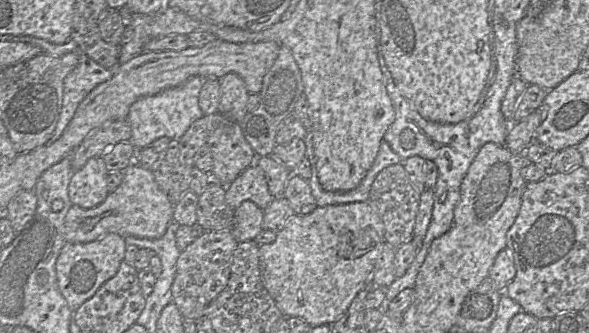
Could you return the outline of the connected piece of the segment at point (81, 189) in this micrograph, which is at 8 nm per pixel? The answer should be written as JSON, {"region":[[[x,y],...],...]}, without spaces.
{"region":[[[102,157],[89,159],[70,180],[68,195],[73,205],[92,209],[109,195],[108,170]]]}

